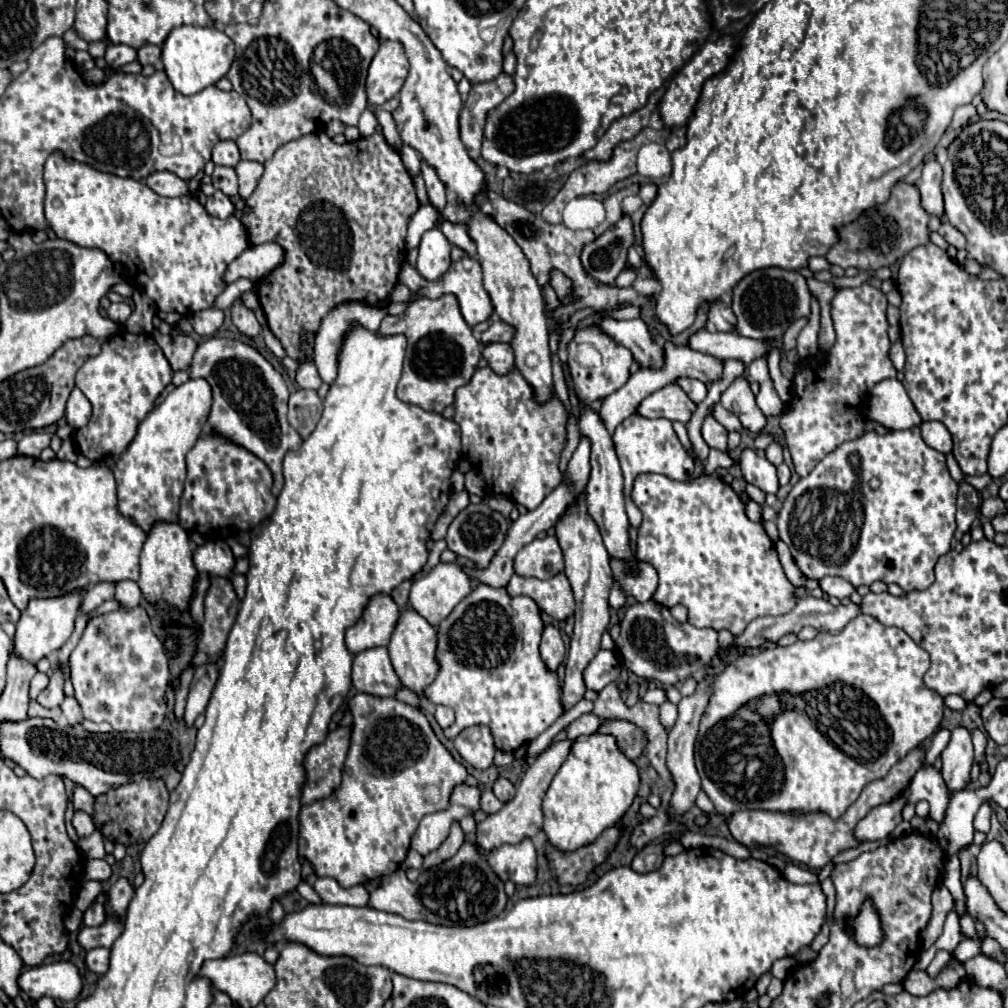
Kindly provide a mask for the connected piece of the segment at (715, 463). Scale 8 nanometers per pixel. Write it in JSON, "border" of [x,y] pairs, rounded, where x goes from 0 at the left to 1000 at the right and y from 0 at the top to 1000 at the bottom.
{"border":[[[704,444],[698,468],[700,468],[700,470],[708,470],[708,468],[710,468],[710,464],[714,464],[714,462],[723,462],[724,464],[727,459],[728,457],[723,453],[721,449],[712,448],[712,446]]]}

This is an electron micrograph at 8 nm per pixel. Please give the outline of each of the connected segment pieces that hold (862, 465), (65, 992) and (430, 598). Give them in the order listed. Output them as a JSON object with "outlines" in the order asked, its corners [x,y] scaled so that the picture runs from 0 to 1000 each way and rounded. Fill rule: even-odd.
{"outlines":[[[[911,423],[901,427],[881,427],[879,431],[859,429],[849,437],[833,440],[813,456],[802,472],[792,476],[776,500],[770,520],[776,538],[782,538],[786,554],[800,573],[815,575],[817,571],[833,571],[849,583],[875,575],[879,579],[891,579],[899,587],[917,585],[923,583],[927,575],[931,554],[944,544],[942,540],[948,526],[948,490],[950,484],[938,464],[938,452],[925,446],[915,437]],[[800,522],[804,524],[802,544],[798,540]]],[[[52,954],[22,962],[18,968],[18,980],[32,992],[38,992],[40,988],[73,992],[81,982],[81,970],[73,956]]],[[[437,558],[429,567],[409,579],[405,601],[435,623],[448,603],[466,587],[466,571],[460,569],[452,558]]]]}

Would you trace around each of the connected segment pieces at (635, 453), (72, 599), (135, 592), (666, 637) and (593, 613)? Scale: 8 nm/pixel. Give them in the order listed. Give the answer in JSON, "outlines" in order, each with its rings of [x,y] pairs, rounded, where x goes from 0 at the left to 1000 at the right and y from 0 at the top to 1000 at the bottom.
{"outlines":[[[[633,411],[623,413],[623,417],[619,417],[611,427],[609,427],[609,444],[611,450],[615,454],[615,462],[617,462],[617,470],[619,470],[619,492],[621,492],[621,510],[625,516],[625,522],[633,524],[635,522],[635,506],[631,504],[631,500],[627,498],[627,480],[631,476],[631,472],[635,470],[659,470],[667,476],[687,476],[688,470],[688,456],[687,452],[679,446],[679,442],[675,440],[667,419],[661,415],[637,415]]],[[[79,585],[65,589],[62,593],[46,593],[46,595],[32,595],[28,603],[22,607],[20,615],[16,617],[16,629],[12,635],[12,651],[20,651],[28,655],[28,659],[36,659],[42,653],[52,651],[71,629],[73,615],[79,603]]],[[[123,575],[123,577],[115,579],[115,591],[113,591],[113,593],[119,597],[119,601],[133,603],[133,601],[139,599],[141,589],[139,589],[139,583],[137,583],[135,577],[131,577],[131,575]]],[[[645,595],[645,597],[623,601],[621,611],[615,617],[615,633],[611,635],[611,645],[613,645],[611,649],[613,649],[615,657],[631,671],[637,671],[641,675],[653,675],[661,681],[667,681],[667,679],[673,679],[679,673],[687,671],[688,667],[692,667],[696,661],[702,659],[702,655],[712,645],[712,627],[706,623],[690,623],[683,617],[675,619],[673,615],[669,615],[669,611],[665,609],[665,605],[661,601]]],[[[575,492],[575,504],[567,500],[567,504],[563,504],[563,512],[560,512],[560,516],[556,516],[556,520],[552,520],[550,524],[552,524],[552,534],[556,538],[556,544],[560,548],[560,560],[562,560],[560,567],[567,579],[567,587],[571,595],[571,605],[569,605],[571,617],[569,617],[565,647],[562,653],[562,675],[558,683],[558,698],[560,698],[560,704],[563,704],[571,696],[575,696],[581,687],[577,665],[595,645],[595,633],[605,617],[603,587],[607,583],[609,573],[605,563],[605,552],[597,540],[597,532],[595,532],[595,526],[591,524],[591,518],[587,516],[587,512],[583,512],[583,502],[579,500],[579,492]]]]}

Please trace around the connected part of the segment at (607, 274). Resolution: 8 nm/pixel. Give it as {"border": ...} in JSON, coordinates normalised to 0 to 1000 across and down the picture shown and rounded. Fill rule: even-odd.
{"border":[[[617,214],[597,234],[579,244],[575,252],[579,268],[591,282],[607,282],[621,264],[621,250],[627,240],[627,220],[623,214]]]}

